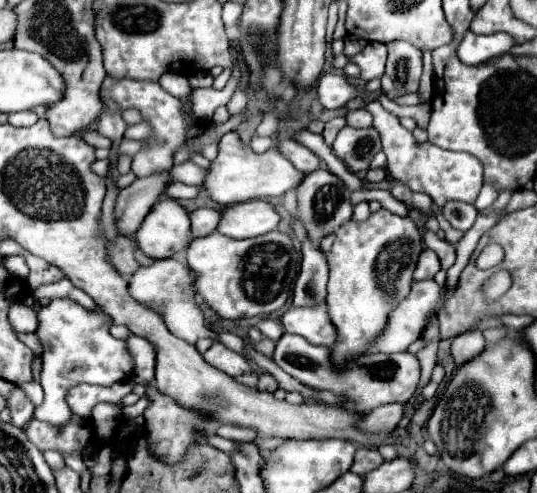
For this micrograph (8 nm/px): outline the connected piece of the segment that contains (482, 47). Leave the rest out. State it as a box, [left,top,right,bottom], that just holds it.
[457,34,517,64]

